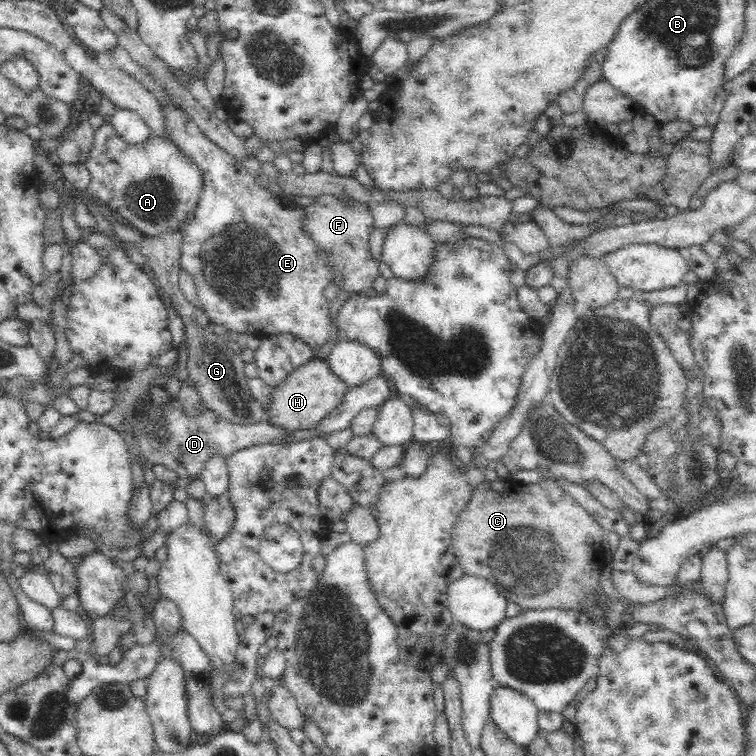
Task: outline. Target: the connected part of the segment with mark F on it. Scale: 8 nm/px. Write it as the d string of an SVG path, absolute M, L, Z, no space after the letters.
M318 194L311 197L310 202L299 210L297 226L313 242L315 256L323 262L329 282L337 288L335 300L330 302L335 320L336 307L352 295L372 287L373 280L378 276L382 259L372 254L368 244L368 236L377 226L369 204L349 194Z

